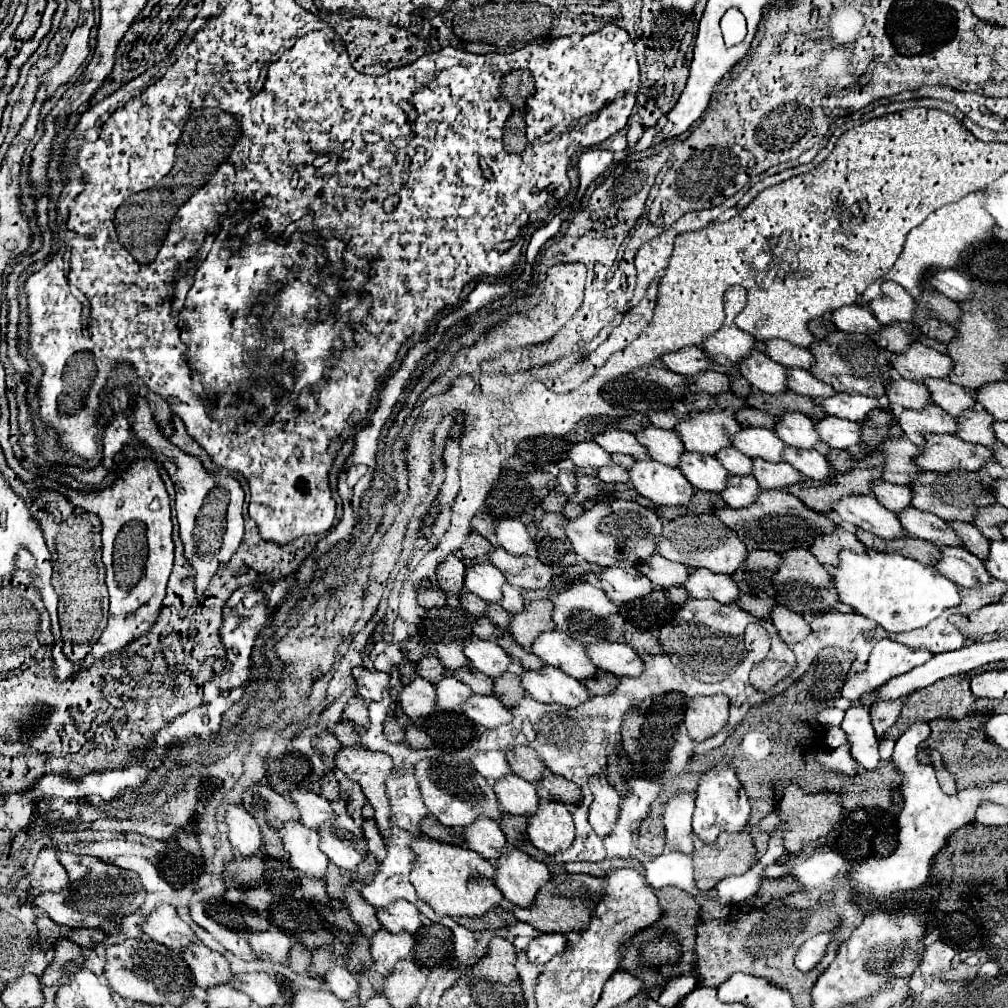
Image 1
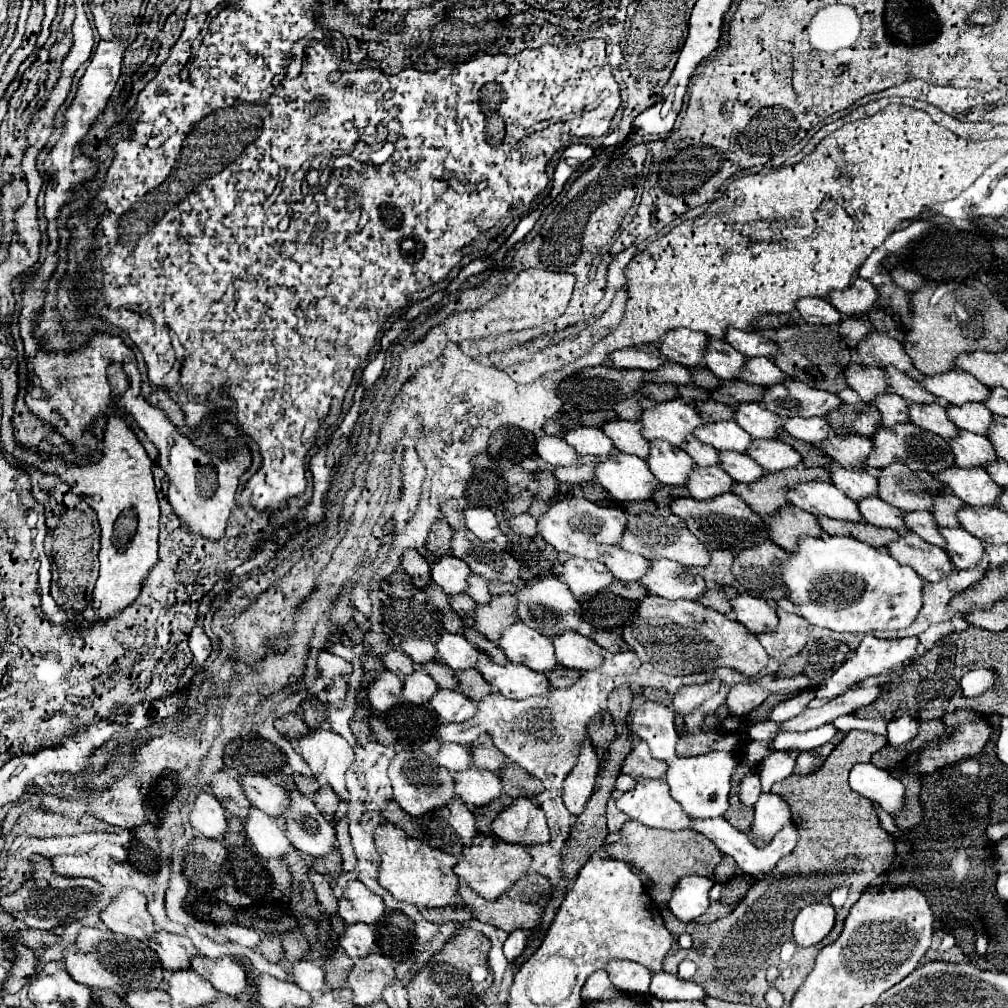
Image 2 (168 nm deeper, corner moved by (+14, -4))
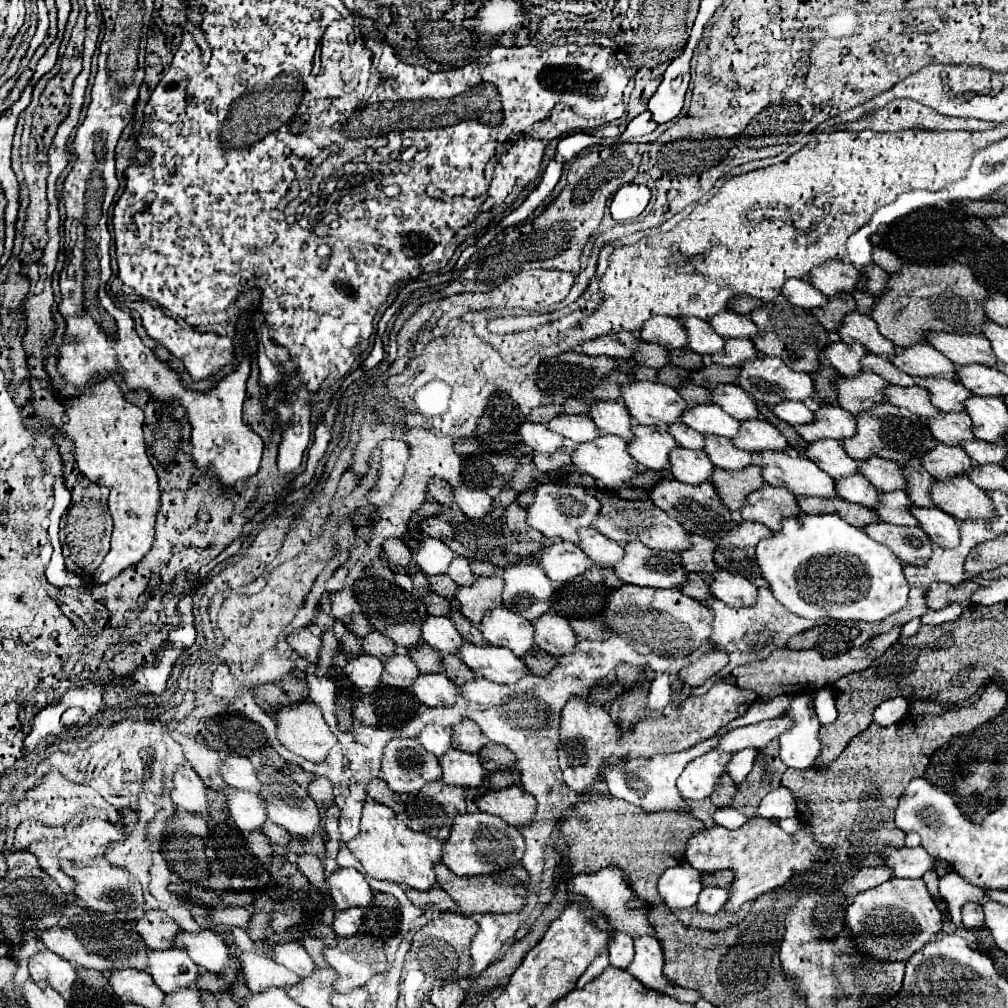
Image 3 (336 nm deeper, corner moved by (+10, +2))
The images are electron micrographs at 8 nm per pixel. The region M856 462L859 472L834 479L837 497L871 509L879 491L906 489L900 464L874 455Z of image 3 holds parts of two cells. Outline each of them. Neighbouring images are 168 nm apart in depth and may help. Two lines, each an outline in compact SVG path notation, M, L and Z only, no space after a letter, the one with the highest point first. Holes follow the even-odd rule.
M872 455L865 460L857 460L857 469L877 490L905 490L906 483L902 477L901 465L896 462Z
M861 472L834 479L834 482L837 497L843 500L861 504L870 509L878 501L879 490Z

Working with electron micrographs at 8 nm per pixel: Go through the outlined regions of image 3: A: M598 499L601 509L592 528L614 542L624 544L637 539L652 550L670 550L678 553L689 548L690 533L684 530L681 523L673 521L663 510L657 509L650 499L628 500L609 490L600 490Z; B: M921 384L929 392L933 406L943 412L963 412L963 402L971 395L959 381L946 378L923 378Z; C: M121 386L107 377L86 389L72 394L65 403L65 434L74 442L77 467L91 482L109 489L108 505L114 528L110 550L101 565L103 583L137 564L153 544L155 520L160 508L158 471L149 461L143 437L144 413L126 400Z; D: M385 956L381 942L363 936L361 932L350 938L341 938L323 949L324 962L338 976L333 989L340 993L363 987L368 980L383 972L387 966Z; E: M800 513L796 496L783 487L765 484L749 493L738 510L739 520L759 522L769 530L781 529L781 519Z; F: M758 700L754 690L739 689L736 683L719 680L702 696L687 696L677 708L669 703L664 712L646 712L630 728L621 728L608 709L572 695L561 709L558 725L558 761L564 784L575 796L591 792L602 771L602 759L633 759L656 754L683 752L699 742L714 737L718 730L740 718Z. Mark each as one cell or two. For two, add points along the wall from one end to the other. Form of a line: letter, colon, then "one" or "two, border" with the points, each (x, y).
A: one
B: one
C: one
D: one
E: one
F: one

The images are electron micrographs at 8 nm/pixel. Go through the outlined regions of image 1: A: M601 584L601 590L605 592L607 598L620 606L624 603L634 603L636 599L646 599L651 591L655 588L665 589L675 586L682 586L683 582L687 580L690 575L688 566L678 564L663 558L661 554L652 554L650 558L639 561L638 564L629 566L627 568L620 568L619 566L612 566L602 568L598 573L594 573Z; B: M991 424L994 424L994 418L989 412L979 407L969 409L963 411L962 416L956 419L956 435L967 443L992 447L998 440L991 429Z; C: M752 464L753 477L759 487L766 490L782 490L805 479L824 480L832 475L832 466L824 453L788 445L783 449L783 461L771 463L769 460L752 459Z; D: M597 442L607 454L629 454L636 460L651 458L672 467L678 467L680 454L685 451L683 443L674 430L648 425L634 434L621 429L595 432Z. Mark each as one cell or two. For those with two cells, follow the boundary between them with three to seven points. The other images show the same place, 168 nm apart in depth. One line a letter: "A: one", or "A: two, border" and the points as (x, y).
A: two, border (636, 565), (644, 576), (655, 587)
B: one
C: two, border (783, 461), (790, 463), (806, 478)
D: two, border (634, 434), (643, 446), (650, 457)

